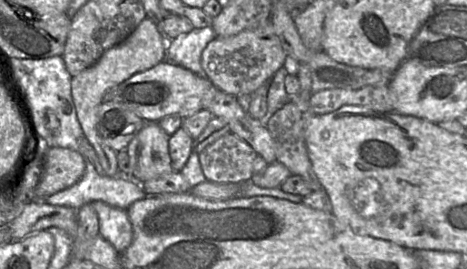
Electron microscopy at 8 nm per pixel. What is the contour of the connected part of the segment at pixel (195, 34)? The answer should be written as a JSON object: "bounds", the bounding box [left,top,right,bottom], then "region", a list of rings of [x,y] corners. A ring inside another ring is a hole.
{"bounds":[166,26,216,76],"region":[[[211,26],[193,28],[190,32],[167,40],[166,60],[192,72],[205,76],[201,65],[201,55],[207,44],[216,38]]]}

